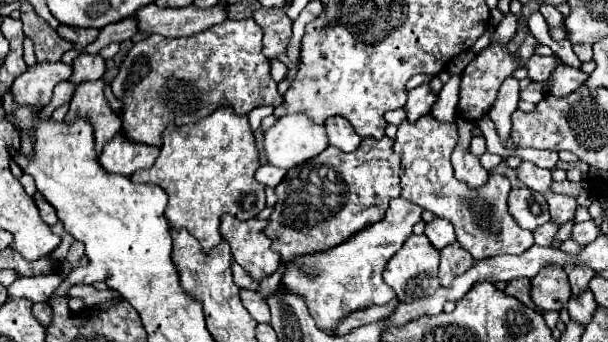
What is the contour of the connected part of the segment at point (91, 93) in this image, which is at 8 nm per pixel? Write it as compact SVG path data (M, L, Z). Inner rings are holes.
M101 80L79 84L75 90L75 96L71 100L71 108L65 116L67 122L75 122L77 118L85 118L93 126L97 154L121 130L121 120L111 110L109 102L105 100L103 88L105 88L105 84Z

